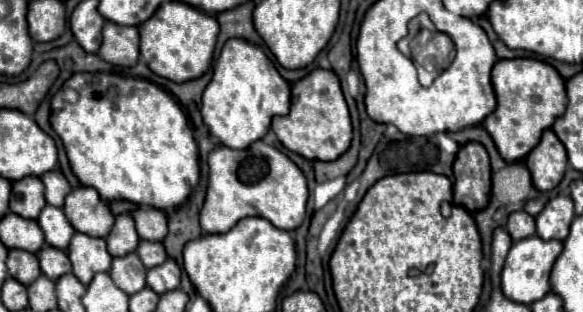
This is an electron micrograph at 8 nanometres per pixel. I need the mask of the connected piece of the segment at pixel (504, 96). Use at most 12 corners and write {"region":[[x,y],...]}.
{"region":[[538,59],[492,69],[484,119],[506,163],[524,161],[566,111],[564,79]]}

